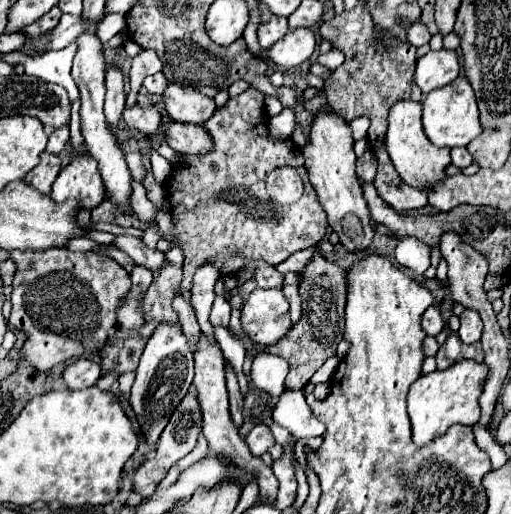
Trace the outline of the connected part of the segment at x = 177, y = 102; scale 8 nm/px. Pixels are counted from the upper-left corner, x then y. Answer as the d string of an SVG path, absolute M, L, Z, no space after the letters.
M167 84L163 90L163 104L173 120L189 124L205 124L217 108L213 98L207 98L197 90L187 90L187 86L175 84Z

